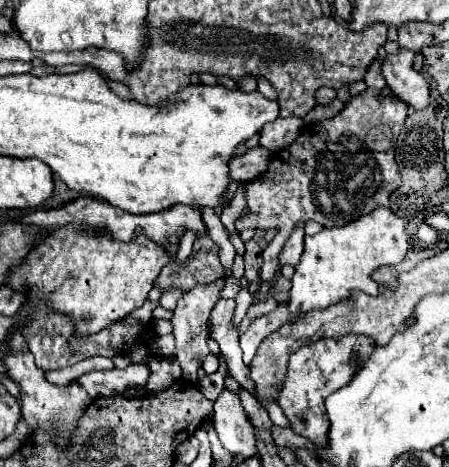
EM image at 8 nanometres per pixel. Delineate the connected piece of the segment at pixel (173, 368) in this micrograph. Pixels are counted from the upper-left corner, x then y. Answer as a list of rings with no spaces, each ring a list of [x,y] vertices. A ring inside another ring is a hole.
[[[153,357],[147,365],[151,367],[151,377],[145,385],[149,393],[159,393],[167,389],[173,381],[181,379],[181,365],[177,365],[175,357]]]

